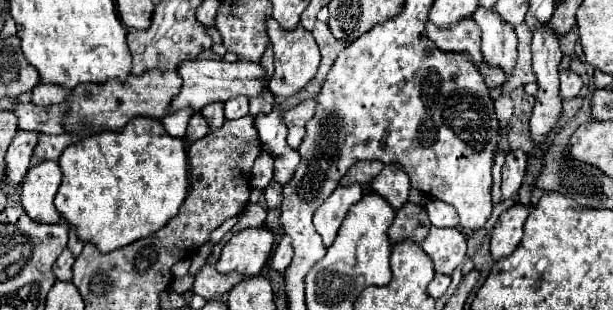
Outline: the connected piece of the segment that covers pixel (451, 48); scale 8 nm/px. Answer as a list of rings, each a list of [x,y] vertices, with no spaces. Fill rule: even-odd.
[[[465,18],[449,30],[441,30],[441,28],[437,28],[429,22],[427,24],[427,34],[441,52],[457,52],[457,54],[463,52],[475,62],[477,68],[481,66],[481,62],[483,62],[483,54],[479,50],[481,30],[479,30],[479,26],[475,24],[473,18]]]

